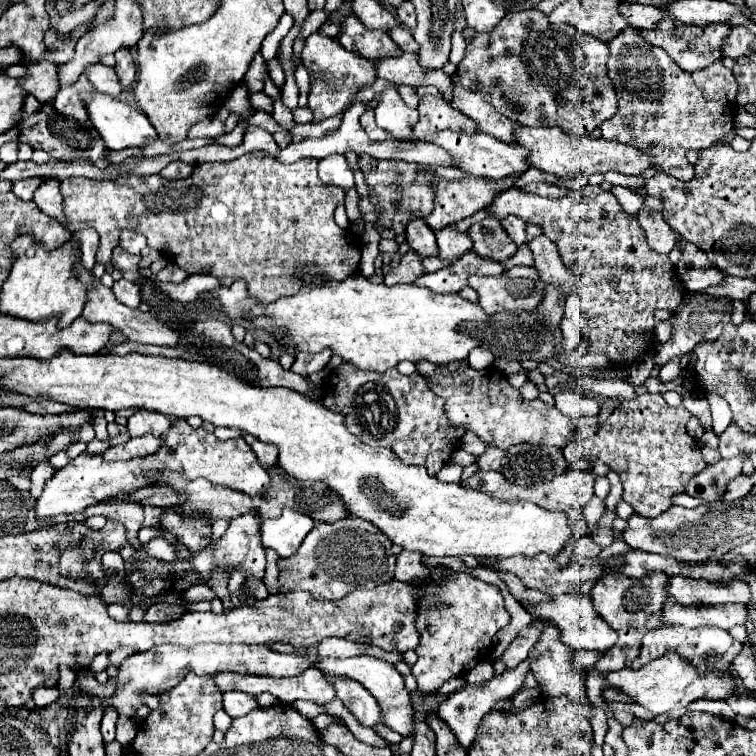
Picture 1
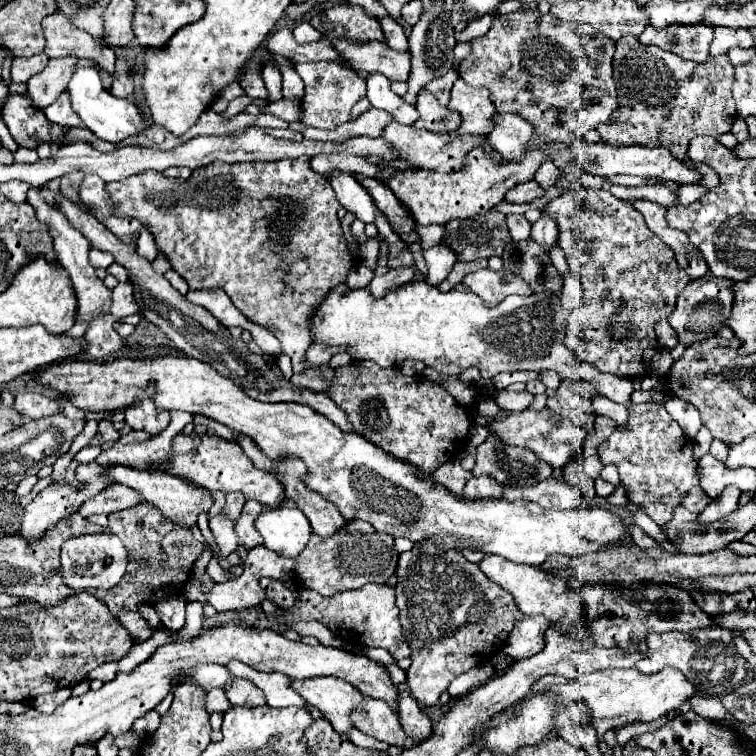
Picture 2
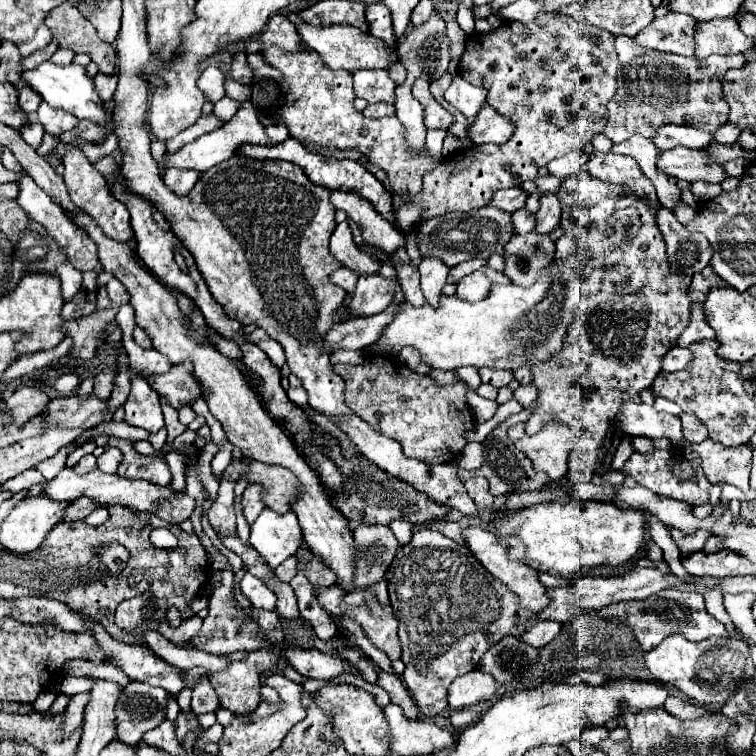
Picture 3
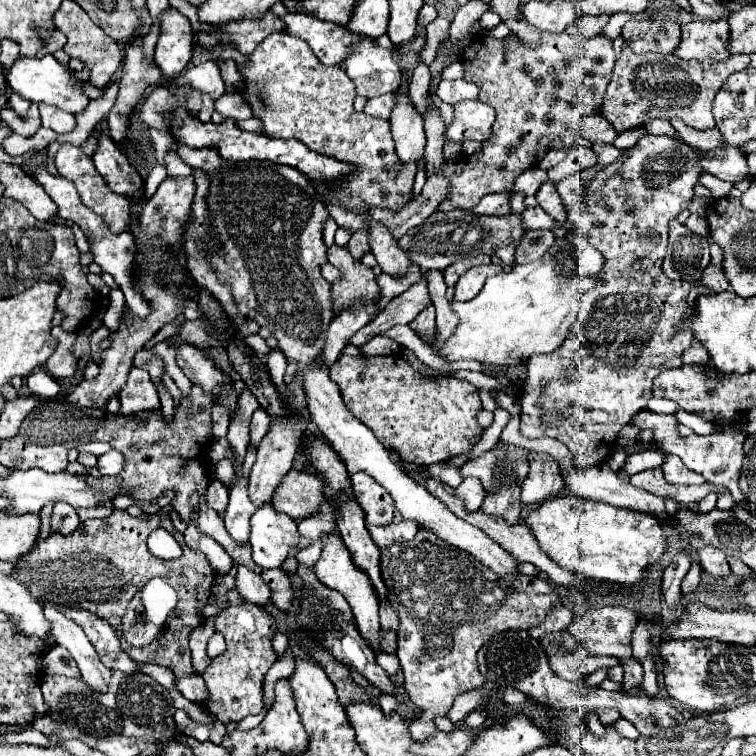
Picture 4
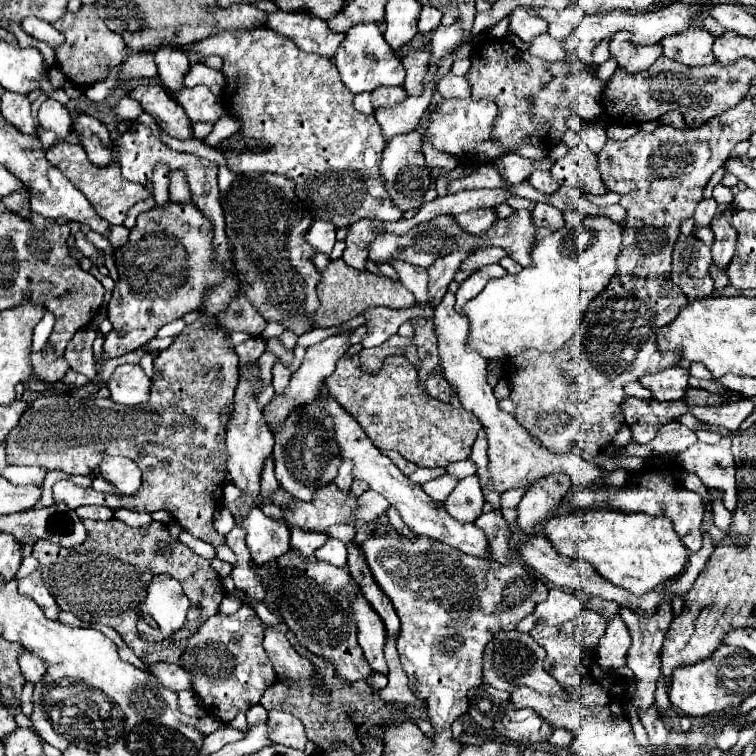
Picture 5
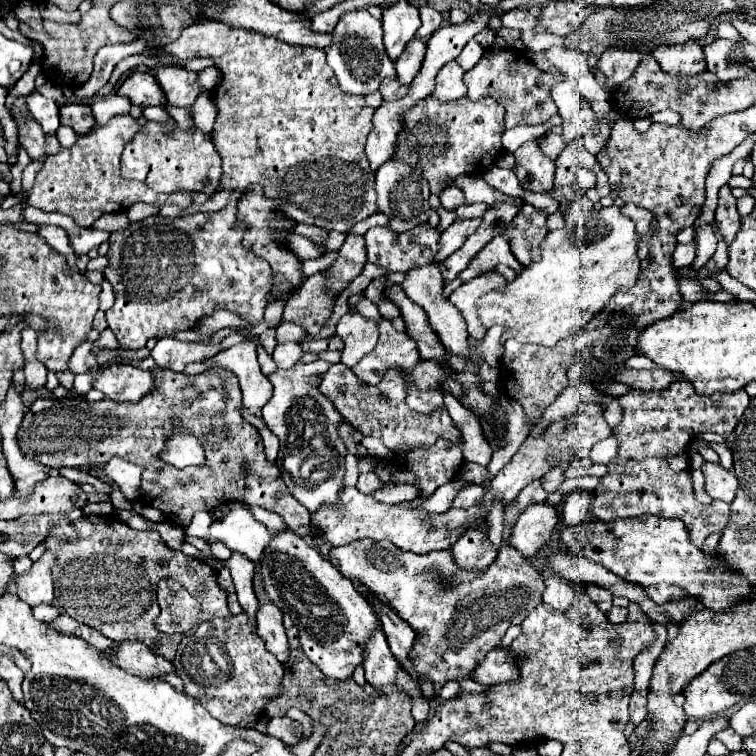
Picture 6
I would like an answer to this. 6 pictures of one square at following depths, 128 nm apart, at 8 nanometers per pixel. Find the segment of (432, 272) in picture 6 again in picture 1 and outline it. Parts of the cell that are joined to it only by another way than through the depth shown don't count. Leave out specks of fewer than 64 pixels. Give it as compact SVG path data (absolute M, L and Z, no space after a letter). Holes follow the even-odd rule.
M328 156L328 158L320 160L318 174L324 184L340 186L344 190L354 188L354 174L344 156Z

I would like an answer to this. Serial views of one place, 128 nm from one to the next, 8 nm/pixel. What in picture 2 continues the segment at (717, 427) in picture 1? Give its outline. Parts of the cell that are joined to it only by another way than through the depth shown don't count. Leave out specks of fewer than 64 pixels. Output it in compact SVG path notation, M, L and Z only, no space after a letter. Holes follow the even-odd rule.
M714 439L710 446L710 454L724 464L726 458L728 458L728 446L726 444L720 444L720 440Z

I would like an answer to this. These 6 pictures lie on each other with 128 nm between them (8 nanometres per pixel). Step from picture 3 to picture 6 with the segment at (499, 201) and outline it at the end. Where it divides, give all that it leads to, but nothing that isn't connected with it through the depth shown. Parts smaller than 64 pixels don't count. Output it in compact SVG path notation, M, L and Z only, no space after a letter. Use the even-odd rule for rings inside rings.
M472 218L472 220L456 220L448 230L442 232L440 236L440 244L438 244L438 252L434 256L434 264L444 262L452 252L456 252L464 240L480 226L482 218Z

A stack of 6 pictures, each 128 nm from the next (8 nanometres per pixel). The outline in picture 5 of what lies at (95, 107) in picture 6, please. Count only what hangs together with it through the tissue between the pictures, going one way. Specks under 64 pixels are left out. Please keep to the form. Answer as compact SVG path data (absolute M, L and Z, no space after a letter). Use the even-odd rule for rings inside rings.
M122 96L112 110L114 110L114 116L120 120L136 120L142 114L140 104L128 96Z

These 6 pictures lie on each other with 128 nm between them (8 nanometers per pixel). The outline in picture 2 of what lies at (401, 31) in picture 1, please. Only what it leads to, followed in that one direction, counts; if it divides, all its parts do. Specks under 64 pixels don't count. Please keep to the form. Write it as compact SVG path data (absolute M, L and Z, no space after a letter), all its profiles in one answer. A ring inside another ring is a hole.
M384 16L384 18L378 18L380 26L382 26L382 32L384 32L384 38L386 38L386 44L392 48L392 50L406 50L408 48L408 40L404 36L404 30L398 22L394 22L390 16Z

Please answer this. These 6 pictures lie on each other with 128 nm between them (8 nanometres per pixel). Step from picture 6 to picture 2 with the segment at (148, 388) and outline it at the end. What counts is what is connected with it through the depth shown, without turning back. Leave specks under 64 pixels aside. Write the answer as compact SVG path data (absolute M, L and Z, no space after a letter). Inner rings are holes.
M138 400L126 408L126 424L132 430L144 430L150 434L160 434L170 422L168 412L160 412L152 400Z

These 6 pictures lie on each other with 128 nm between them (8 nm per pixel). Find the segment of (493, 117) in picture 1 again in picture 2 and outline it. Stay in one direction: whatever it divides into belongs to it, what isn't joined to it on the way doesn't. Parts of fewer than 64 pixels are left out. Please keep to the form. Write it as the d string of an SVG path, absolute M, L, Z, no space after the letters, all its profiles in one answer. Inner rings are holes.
M458 78L454 82L448 108L458 110L462 116L462 124L458 130L452 132L452 138L466 136L466 134L482 136L490 132L492 128L490 118L496 114L496 108L488 98L486 88L472 88L462 78Z

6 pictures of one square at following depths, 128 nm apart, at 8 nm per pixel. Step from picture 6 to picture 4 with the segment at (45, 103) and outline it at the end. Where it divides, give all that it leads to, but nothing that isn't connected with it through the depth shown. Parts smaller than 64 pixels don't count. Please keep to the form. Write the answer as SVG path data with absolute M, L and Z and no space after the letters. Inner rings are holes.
M38 104L40 106L40 118L42 118L42 126L54 130L56 134L66 134L72 132L76 126L76 120L72 114L64 112L58 106L50 106L50 104Z

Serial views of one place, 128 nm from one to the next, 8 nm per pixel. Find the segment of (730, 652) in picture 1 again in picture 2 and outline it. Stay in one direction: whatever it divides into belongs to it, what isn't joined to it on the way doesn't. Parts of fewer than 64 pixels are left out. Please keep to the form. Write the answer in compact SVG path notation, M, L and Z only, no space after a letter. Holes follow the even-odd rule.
M726 628L696 632L696 636L684 636L680 632L650 634L646 640L650 656L646 660L640 660L636 664L636 668L644 674L656 674L664 666L678 668L690 680L690 684L694 684L698 688L698 692L702 696L718 696L720 698L722 694L732 692L732 688L736 688L738 682L742 682L742 678L748 672L748 662L744 660L744 656L740 656L738 652L732 652L732 656L726 656L722 652L722 650L730 648L732 638L730 638L730 632L720 632L720 630L726 630ZM704 676L706 676L706 684L704 684Z

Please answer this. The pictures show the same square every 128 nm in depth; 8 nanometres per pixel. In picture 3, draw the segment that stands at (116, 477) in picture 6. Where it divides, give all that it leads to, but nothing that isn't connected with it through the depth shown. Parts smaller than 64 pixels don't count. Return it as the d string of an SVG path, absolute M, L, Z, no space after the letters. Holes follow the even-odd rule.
M106 448L104 454L98 456L98 468L106 474L116 474L120 460L122 460L122 452L118 448Z

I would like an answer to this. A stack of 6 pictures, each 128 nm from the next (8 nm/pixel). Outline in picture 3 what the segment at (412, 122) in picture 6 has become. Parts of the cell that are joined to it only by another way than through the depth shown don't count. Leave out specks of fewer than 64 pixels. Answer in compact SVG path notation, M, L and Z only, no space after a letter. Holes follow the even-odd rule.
M484 104L478 116L474 118L468 136L474 144L488 144L488 142L504 144L512 136L512 132L514 132L512 124L504 120L494 108Z

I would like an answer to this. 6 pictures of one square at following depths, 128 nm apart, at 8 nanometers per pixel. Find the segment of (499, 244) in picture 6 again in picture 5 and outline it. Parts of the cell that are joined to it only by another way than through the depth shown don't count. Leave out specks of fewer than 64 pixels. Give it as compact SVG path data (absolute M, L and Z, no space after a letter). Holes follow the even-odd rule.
M488 246L488 248L478 248L476 252L472 252L468 256L468 260L464 260L464 264L460 266L458 274L454 276L454 280L460 284L464 282L468 276L472 276L476 270L480 270L486 264L494 264L500 262L504 256L508 256L508 252L504 248L496 248L496 246Z

